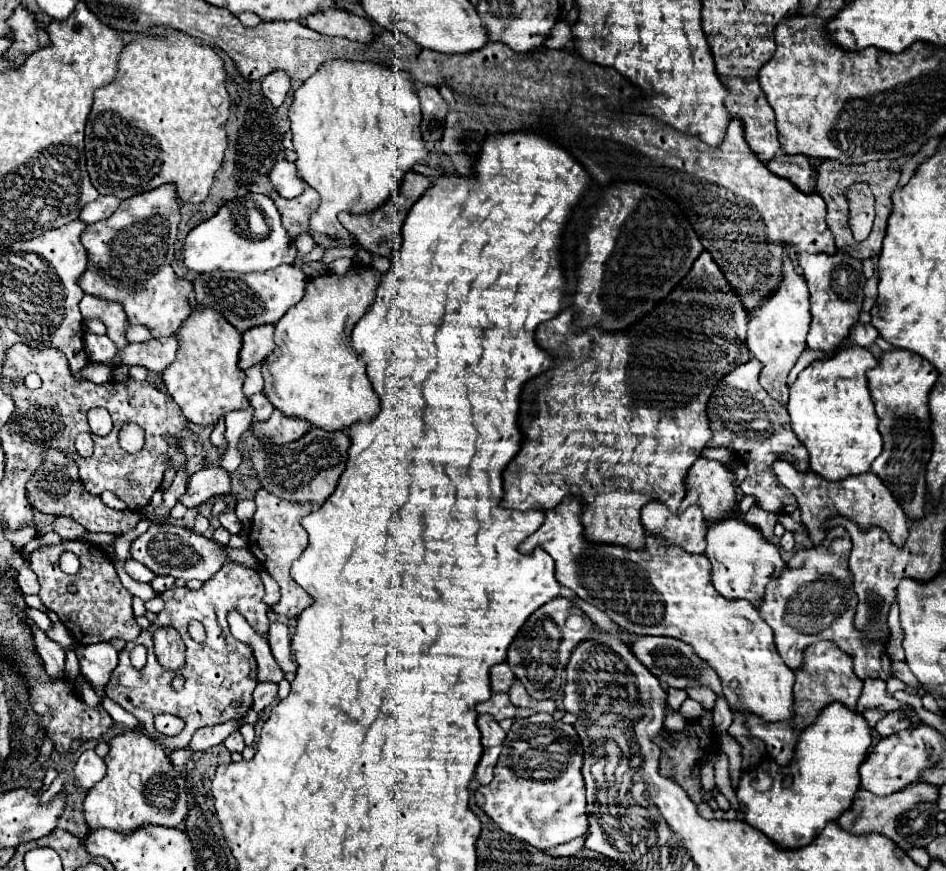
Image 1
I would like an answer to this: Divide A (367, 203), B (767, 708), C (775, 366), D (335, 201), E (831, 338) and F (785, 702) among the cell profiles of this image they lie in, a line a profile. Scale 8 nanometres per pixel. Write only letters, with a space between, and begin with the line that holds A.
A D
B F
C
E

